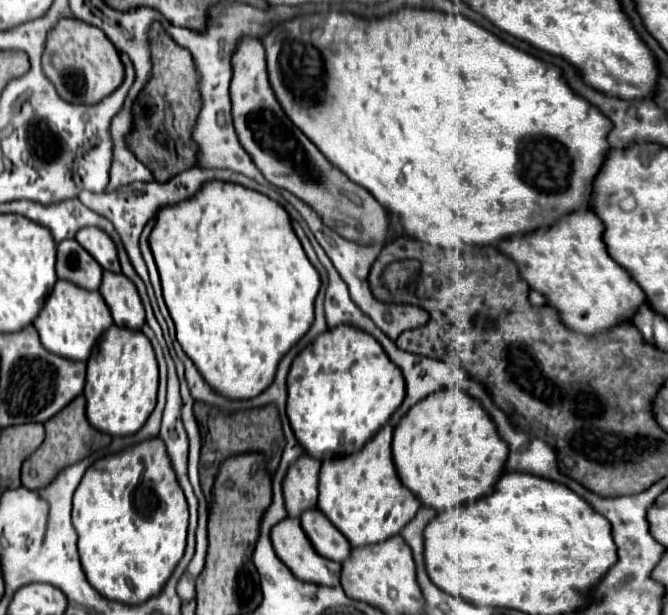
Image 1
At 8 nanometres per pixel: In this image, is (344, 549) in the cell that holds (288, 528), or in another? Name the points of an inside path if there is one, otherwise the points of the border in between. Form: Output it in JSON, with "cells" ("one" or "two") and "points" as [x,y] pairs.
{"cells":"two","points":[[299,519],[301,528],[306,532],[308,539],[314,545],[314,549],[322,557],[341,564]]}

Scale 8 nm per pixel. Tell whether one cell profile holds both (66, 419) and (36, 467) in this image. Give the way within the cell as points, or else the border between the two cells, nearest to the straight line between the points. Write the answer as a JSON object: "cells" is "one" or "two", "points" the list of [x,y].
{"cells":"one","points":[[49,440]]}

